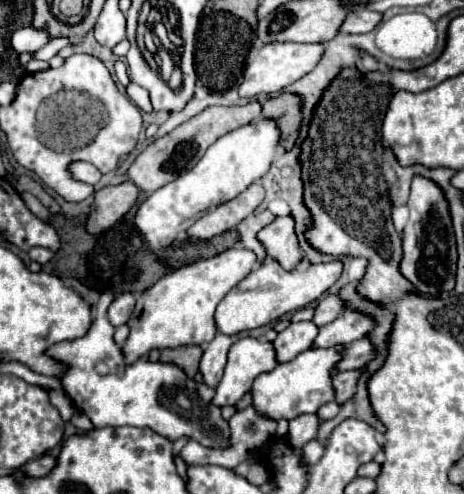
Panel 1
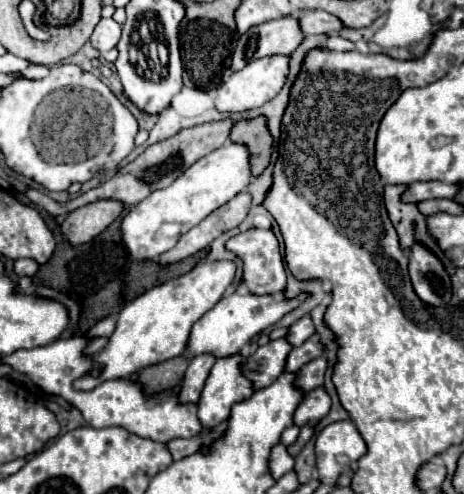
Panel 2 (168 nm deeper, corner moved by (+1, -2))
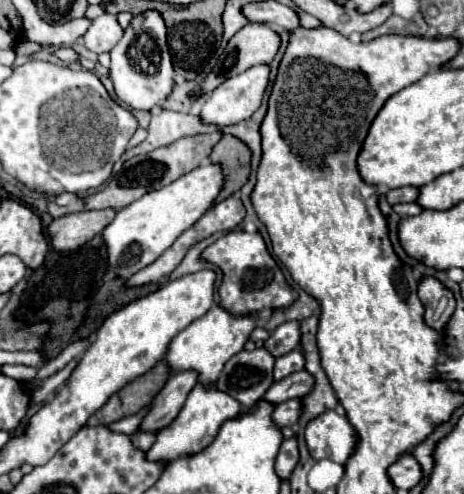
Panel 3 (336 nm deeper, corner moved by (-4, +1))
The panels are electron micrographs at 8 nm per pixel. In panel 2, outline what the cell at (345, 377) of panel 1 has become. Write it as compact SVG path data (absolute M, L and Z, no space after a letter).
M323 387L313 389L313 391L303 395L299 407L295 409L295 413L293 413L293 425L303 427L307 423L315 423L315 421L323 419L329 413L329 407L331 407L331 399L325 393L325 389Z

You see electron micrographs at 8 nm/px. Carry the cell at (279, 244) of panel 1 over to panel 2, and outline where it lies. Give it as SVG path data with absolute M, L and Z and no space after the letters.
M249 229L245 233L239 233L231 237L225 243L225 249L235 253L243 261L243 275L241 283L249 289L253 295L275 295L285 289L285 263L279 253L277 237L271 229Z

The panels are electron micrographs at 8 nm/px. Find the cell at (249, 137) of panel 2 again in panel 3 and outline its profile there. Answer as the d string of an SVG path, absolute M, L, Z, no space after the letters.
M224 134L222 140L214 146L212 162L222 164L224 174L226 174L224 188L222 188L216 202L232 196L234 192L238 192L248 182L250 170L252 170L250 158L252 158L252 152L246 146L246 142L242 142L240 138L236 138L232 134Z

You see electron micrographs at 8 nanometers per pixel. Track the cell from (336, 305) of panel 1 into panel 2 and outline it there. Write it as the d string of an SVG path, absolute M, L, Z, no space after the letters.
M309 315L297 319L289 329L287 329L287 341L291 347L299 347L301 343L305 343L311 335L313 335L313 321L309 319Z

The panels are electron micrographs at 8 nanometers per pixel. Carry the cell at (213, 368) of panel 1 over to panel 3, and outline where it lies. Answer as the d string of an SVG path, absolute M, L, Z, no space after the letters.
M194 370L176 372L166 382L166 386L158 392L156 400L152 402L152 410L144 418L140 430L158 432L160 428L170 426L176 420L178 412L182 410L182 404L186 402L186 396L196 386L196 382L198 382L198 372L194 372Z

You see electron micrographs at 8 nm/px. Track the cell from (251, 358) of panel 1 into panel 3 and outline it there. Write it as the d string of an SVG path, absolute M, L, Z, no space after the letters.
M202 382L196 384L196 388L188 394L188 400L184 402L178 418L170 426L166 426L158 432L156 444L146 452L148 460L172 462L180 456L190 456L190 454L200 452L202 448L206 448L214 440L222 422L228 418L234 418L240 410L242 410L242 404L238 404L238 400L234 400L230 394L220 392L216 388L216 384L210 384L210 386L204 386Z

